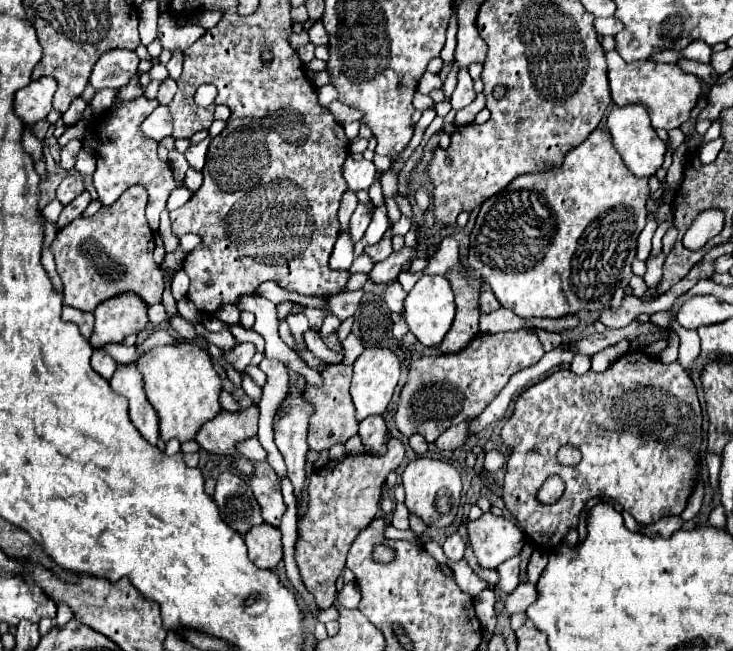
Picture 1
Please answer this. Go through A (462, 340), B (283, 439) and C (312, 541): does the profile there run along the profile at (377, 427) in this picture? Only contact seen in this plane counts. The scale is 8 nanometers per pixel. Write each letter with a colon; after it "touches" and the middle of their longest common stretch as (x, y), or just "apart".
A: apart
B: apart
C: touches (378, 454)

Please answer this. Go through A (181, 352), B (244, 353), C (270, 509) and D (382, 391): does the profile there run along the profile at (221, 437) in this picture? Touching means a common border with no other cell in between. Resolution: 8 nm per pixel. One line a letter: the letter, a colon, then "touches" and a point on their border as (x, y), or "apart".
A: touches (204, 422)
B: apart
C: touches (251, 472)
D: apart

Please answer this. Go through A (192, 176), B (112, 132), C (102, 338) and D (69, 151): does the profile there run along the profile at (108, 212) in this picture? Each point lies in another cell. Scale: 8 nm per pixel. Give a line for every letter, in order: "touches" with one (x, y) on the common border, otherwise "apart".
A: apart
B: touches (146, 202)
C: touches (123, 292)
D: apart

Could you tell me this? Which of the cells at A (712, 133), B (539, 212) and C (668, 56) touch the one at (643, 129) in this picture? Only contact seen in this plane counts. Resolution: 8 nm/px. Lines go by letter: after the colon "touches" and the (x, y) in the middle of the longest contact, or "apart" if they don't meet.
A: apart
B: touches (621, 156)
C: apart

